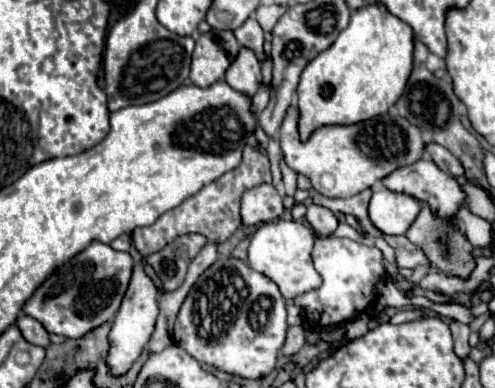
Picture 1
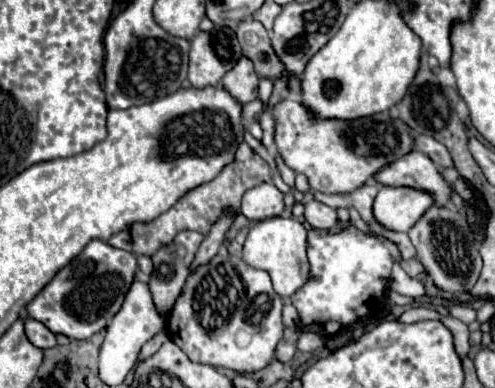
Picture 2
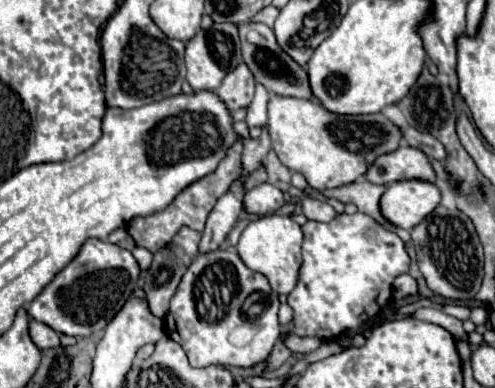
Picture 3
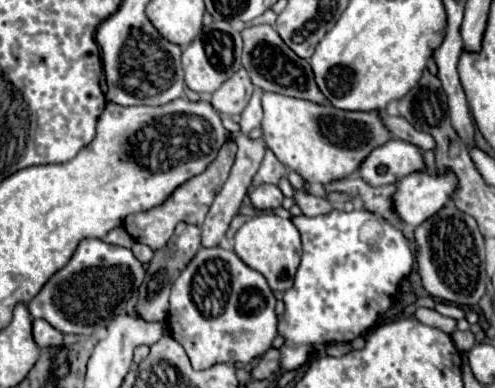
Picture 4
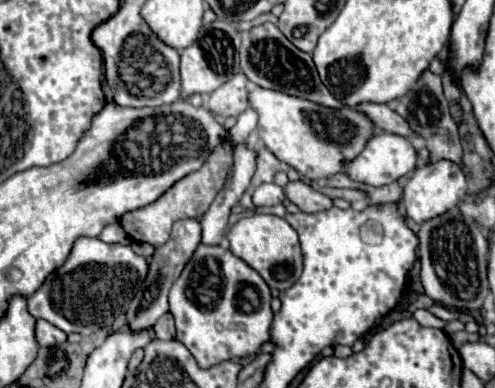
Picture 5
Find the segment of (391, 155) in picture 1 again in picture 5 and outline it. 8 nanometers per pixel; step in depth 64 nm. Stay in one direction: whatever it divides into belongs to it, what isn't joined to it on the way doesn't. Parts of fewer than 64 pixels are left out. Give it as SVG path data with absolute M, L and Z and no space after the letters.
M260 86L250 88L250 104L258 112L258 134L266 148L308 180L330 178L344 172L344 160L352 160L376 134L376 126L356 108L326 108L304 98L288 96Z

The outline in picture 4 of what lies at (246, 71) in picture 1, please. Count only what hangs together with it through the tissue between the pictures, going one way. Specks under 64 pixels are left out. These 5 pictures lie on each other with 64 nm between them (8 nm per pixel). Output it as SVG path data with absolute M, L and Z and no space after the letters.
M240 68L212 94L210 102L220 114L234 116L234 114L240 114L248 106L252 92L254 92L254 86L248 72Z

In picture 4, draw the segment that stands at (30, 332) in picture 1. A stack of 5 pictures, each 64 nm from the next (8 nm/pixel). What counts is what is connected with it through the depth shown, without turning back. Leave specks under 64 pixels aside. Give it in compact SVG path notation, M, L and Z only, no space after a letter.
M34 319L32 334L34 334L34 342L40 348L62 346L62 334L56 328L52 328L46 320Z

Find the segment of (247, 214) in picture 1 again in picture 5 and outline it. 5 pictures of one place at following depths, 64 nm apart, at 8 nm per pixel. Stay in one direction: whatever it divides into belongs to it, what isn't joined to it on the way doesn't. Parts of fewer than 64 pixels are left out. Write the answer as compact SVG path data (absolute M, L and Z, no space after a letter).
M260 184L252 194L256 206L276 206L282 204L284 198L284 190L278 184Z

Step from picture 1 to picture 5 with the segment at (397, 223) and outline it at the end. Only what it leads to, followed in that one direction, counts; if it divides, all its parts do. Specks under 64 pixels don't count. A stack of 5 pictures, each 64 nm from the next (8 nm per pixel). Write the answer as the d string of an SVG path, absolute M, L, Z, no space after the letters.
M442 160L436 164L428 164L424 168L416 168L414 174L408 178L402 190L402 202L406 208L406 218L414 220L416 224L422 224L430 218L436 218L444 214L448 208L456 206L468 192L468 178L460 166L454 162Z

